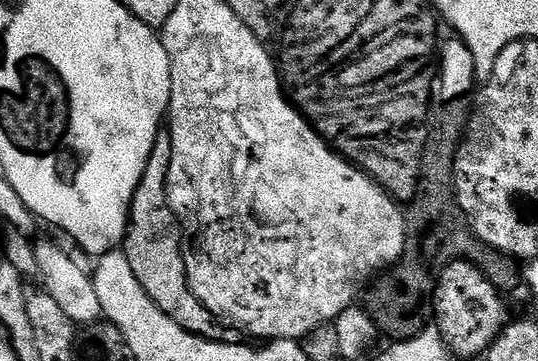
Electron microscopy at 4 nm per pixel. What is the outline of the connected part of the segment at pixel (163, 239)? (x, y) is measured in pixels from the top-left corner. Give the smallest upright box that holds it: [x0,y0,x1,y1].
[126,138,218,337]

